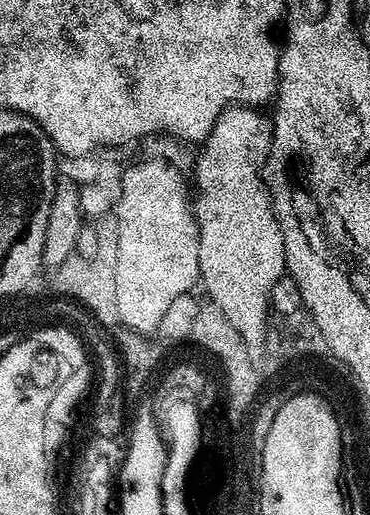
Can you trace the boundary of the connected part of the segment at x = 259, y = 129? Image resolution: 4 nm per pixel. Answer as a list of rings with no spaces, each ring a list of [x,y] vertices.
[[[228,106],[217,118],[213,130],[202,141],[195,160],[193,207],[199,226],[199,280],[207,287],[206,295],[224,308],[234,324],[239,324],[254,342],[263,325],[269,322],[269,309],[275,288],[284,279],[287,266],[281,226],[271,205],[271,195],[263,182],[261,165],[271,145],[272,121],[251,106]]]

